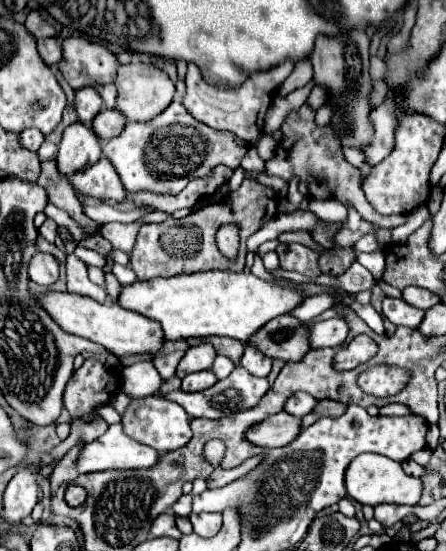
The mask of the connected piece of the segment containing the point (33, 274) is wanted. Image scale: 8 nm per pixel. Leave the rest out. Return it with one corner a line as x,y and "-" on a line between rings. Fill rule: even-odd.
37,252
29,264
29,278
41,286
51,286
59,278
59,264
51,254

